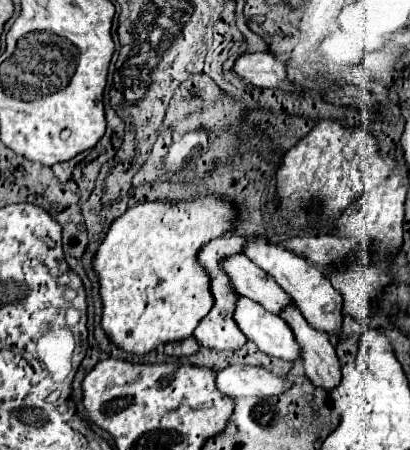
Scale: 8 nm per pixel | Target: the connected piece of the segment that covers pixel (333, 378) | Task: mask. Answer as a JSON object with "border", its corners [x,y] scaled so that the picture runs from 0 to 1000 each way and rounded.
{"border":[[[720,676],[695,684],[680,702],[710,724],[724,760],[734,764],[744,836],[788,867],[822,862],[832,849],[832,809],[812,764],[798,756],[798,742],[763,733]]]}

